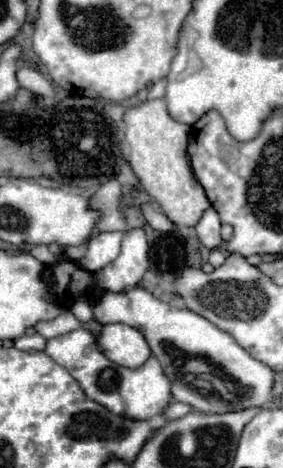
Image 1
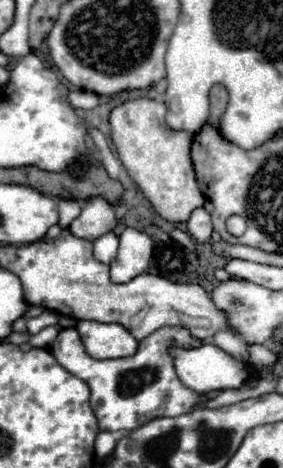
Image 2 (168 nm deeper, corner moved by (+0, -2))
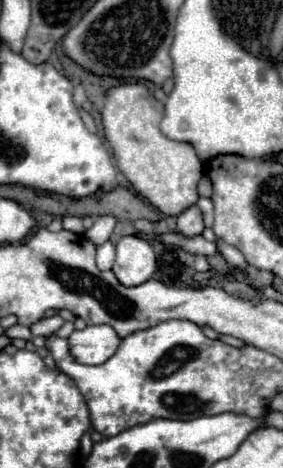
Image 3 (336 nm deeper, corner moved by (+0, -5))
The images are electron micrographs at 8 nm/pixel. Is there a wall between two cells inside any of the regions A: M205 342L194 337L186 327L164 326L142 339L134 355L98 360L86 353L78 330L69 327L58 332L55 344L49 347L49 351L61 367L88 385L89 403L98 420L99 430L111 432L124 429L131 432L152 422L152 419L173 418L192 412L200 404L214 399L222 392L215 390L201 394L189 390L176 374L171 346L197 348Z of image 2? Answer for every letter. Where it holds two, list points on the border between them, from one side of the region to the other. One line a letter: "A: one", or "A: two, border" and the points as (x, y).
A: one

